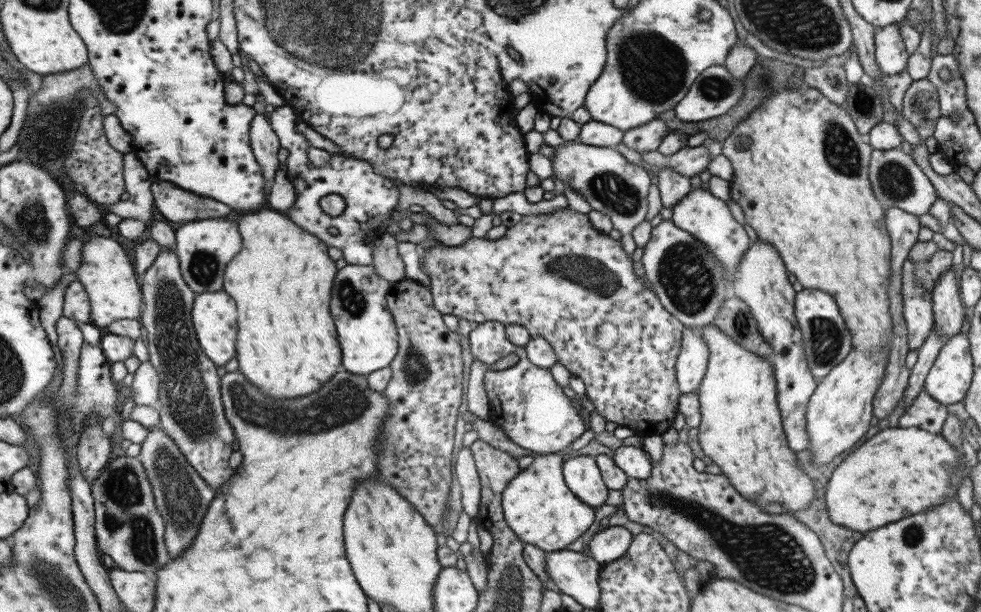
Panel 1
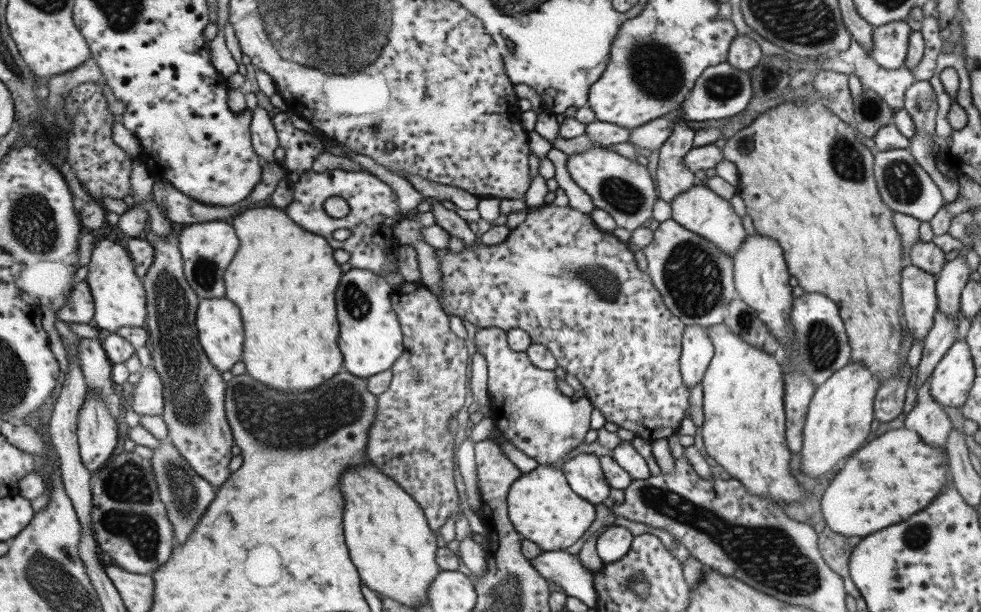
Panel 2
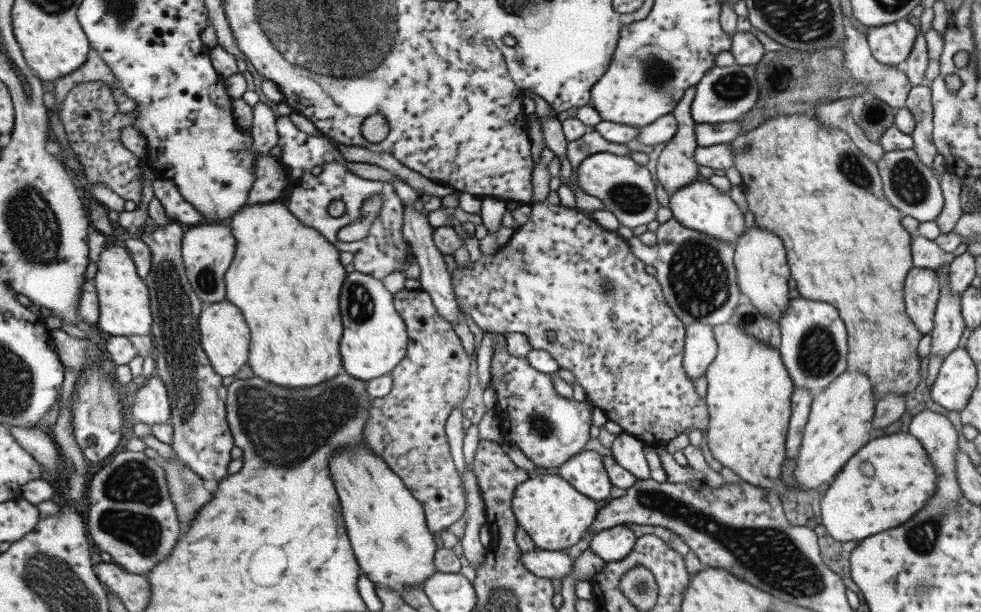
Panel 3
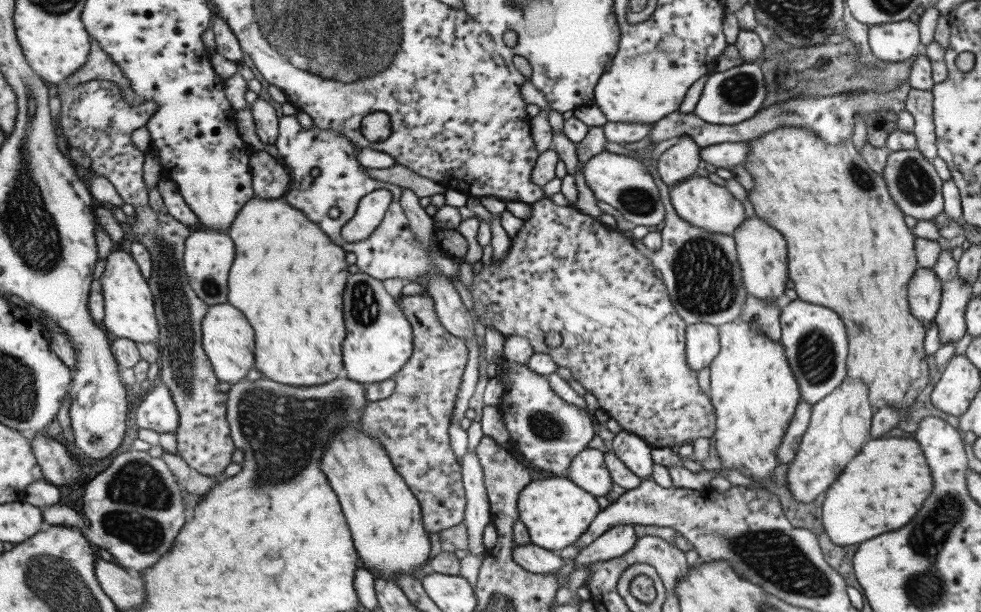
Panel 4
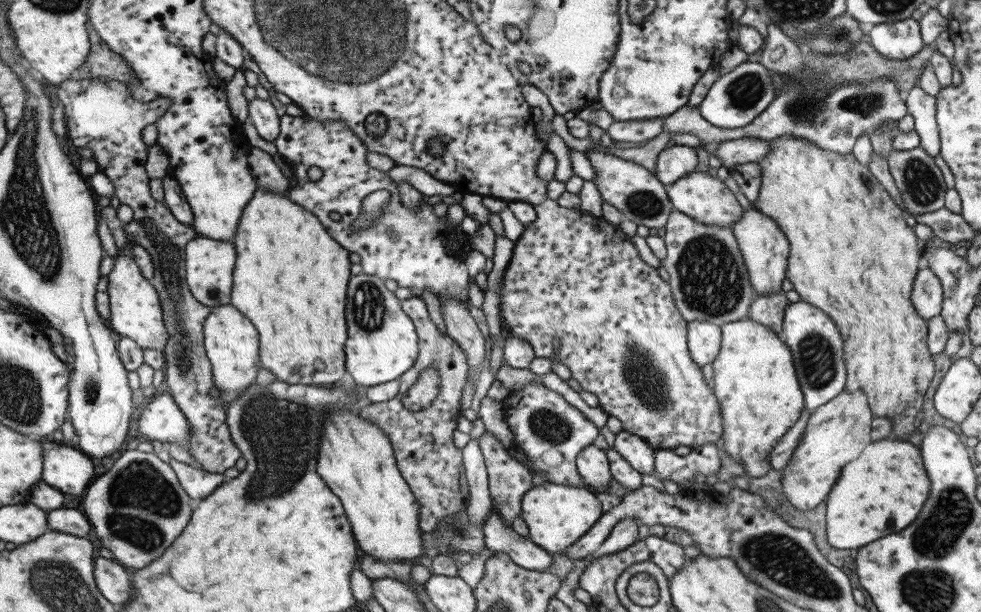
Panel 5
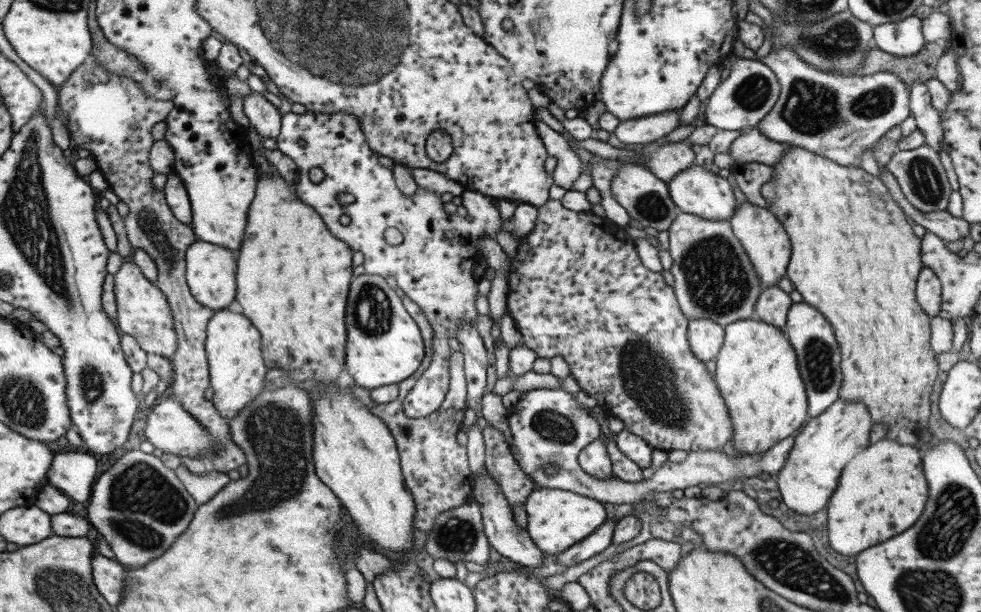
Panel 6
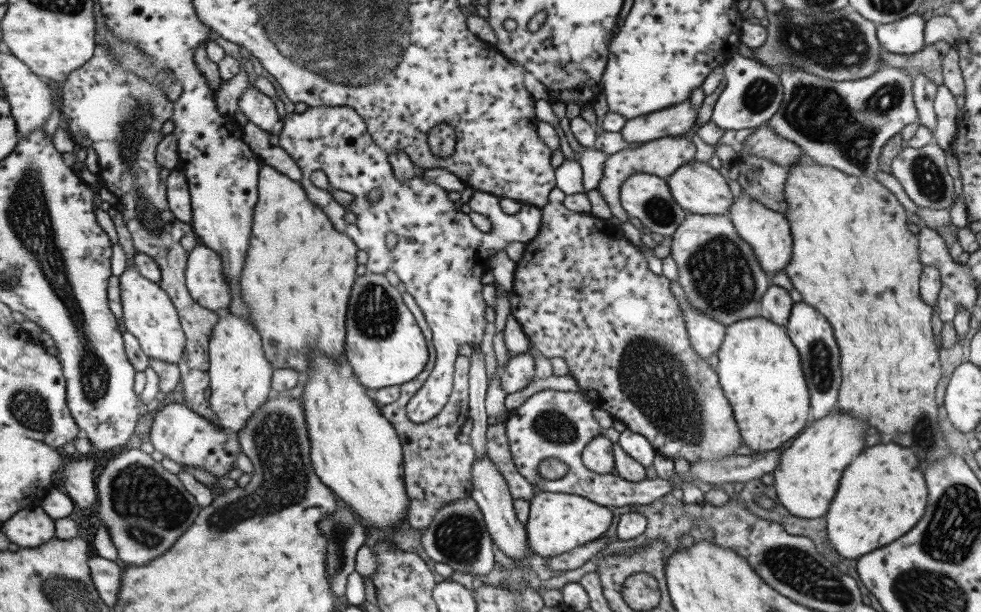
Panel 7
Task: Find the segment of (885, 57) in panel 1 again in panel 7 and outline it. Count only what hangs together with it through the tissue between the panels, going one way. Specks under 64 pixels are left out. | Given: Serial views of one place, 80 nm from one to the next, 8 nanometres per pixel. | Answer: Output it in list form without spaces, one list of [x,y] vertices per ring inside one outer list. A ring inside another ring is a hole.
[[[916,13],[899,21],[876,25],[876,39],[883,51],[913,54],[923,48],[924,20]]]

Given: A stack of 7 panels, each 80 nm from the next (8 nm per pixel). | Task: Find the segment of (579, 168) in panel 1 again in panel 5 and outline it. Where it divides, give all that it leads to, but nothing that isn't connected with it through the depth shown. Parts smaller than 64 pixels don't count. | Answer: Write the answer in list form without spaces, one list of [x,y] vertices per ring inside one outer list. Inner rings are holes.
[[[585,151],[585,157],[588,158],[593,167],[593,183],[603,202],[614,206],[623,215],[623,219],[636,225],[656,229],[665,226],[673,208],[666,195],[665,186],[657,180],[653,172],[645,170],[639,164],[623,160],[603,151]]]

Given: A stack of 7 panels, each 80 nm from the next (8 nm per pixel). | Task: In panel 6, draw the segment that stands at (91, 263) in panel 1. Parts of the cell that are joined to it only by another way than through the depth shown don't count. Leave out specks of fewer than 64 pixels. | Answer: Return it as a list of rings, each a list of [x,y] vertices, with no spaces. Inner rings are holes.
[[[123,263],[112,275],[117,328],[132,336],[146,353],[158,354],[167,360],[175,352],[176,332],[173,330],[168,301],[159,287],[151,284],[135,264]]]

